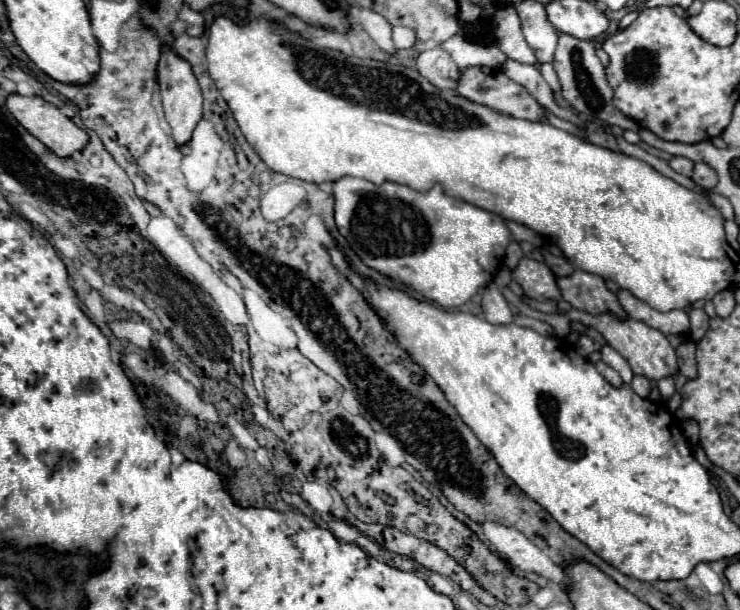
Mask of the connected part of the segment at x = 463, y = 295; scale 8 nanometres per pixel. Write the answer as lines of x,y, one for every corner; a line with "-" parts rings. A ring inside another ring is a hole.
343,176
335,180
333,198
337,230
349,242
351,250
361,258
361,262
377,270
379,274
413,288
417,294
445,310
465,304
477,294
481,286
493,280
497,268
503,262
505,248
511,242
511,232
507,230
505,220
499,214
487,212
459,198
445,196
439,184
421,194
409,186
395,182
375,186
369,180

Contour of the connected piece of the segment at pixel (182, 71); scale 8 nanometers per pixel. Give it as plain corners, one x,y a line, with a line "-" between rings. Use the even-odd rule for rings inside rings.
163,50
161,60
159,60
159,88
161,88
161,102
163,102
163,112
165,112
165,120
171,128
171,136
173,140
183,146
191,140
195,126
201,120
201,88
191,72
191,66
185,60
179,60
179,56
175,56
171,50

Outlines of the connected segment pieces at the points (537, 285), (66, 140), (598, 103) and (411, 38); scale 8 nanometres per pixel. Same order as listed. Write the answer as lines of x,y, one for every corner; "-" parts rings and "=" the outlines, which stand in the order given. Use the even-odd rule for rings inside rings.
523,258
517,270
513,272
513,278
519,282
525,296
533,300
559,300
561,298
555,274
543,262
=
11,94
11,96
7,98
7,108
9,108
9,112
19,120
19,124
21,124
27,132
31,132
37,140
41,140
41,142
43,142
49,150
53,150
57,156
71,156
73,152
79,152
79,150
87,144
87,140
89,140
89,136
87,136
85,130
81,130
79,126
75,126
75,122
69,120
67,116
63,116
57,106
45,102
45,100
39,98
39,96
=
559,34
559,44
557,44
557,50
555,50
555,58
553,58
553,68
559,76
559,82
561,82
561,94
563,98
581,114
587,114
587,116
593,116
593,118
599,118
607,124
617,124
621,126
623,130
633,130
633,132
639,132
639,124
627,116
623,116
611,102
613,98
613,92
611,92
611,86
607,84
605,80
605,68
603,64
599,62
597,54
595,54
595,46
589,42
589,40
577,40
573,36
567,36
567,34
=
393,26
393,44
397,48
411,48
417,42
415,32
407,26

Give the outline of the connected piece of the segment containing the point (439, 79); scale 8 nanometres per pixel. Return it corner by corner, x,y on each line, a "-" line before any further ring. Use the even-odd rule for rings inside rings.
441,46
421,52
417,58
417,68
419,68
419,74
425,76
437,88
441,88
441,90
455,90
457,88
461,70
453,62
451,54
445,52

